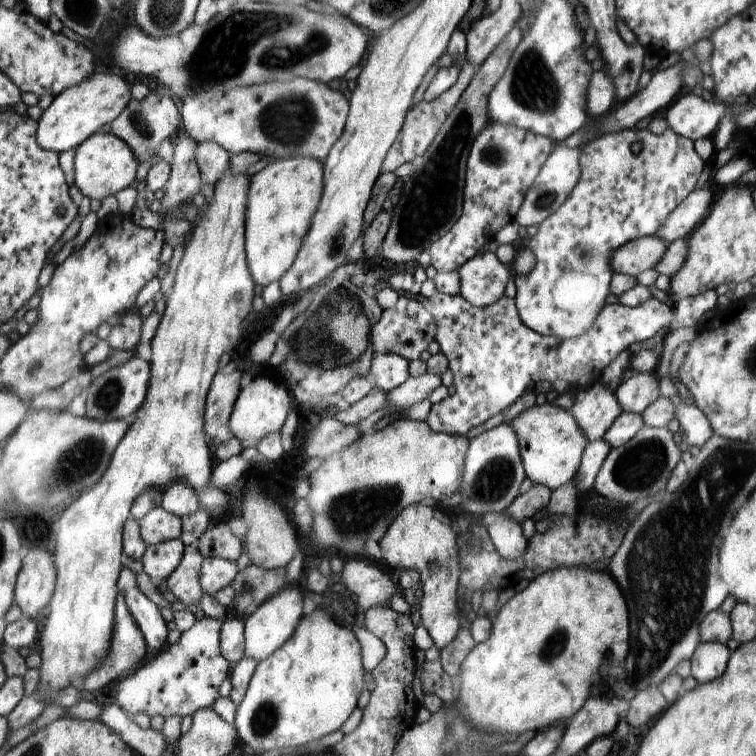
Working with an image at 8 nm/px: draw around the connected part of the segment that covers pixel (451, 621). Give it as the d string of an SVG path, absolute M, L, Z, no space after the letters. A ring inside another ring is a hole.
M422 502L407 506L388 526L386 534L378 542L383 558L399 574L407 570L417 570L421 578L420 588L423 596L420 602L421 623L426 627L435 646L440 650L448 646L458 634L458 576L461 576L459 565L459 544L456 534L450 526L448 516L430 503Z

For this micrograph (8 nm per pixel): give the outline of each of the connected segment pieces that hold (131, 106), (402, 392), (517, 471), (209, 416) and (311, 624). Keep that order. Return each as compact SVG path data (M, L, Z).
M150 91L141 100L131 99L127 102L127 108L111 122L111 133L123 139L142 164L158 156L160 142L168 140L178 130L181 116L182 114L178 114L178 108L172 102L172 96L158 96L156 91Z
M428 372L415 377L410 375L400 386L387 392L388 407L396 407L396 410L410 408L416 402L430 398L430 395L440 386L440 383L442 383L441 377Z
M504 422L471 438L463 468L462 484L458 489L462 496L460 506L464 512L474 514L476 518L483 517L487 512L501 514L510 508L510 504L514 504L518 488L526 478L524 469L519 437L510 424Z
M234 370L228 376L216 374L211 390L208 393L206 412L206 431L210 438L214 438L220 426L229 421L234 403L241 390L240 370Z
M324 606L310 614L304 614L291 640L266 660L259 662L260 670L255 670L256 678L251 678L252 690L248 690L248 698L243 698L244 702L237 704L233 725L247 750L253 755L262 755L272 748L295 748L334 730L340 730L340 726L356 708L356 702L359 702L358 692L363 692L364 668L361 654L361 646L354 631L336 624L336 620L324 612Z

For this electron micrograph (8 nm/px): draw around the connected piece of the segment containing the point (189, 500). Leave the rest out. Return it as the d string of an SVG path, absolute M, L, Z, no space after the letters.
M172 483L172 486L163 488L162 493L161 507L180 518L202 508L193 488L183 483Z

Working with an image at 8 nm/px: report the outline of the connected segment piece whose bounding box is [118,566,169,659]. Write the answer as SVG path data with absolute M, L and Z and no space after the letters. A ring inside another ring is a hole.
M126 566L123 568L123 573L119 574L118 585L119 592L124 595L127 602L128 610L131 610L137 626L146 636L147 659L151 659L166 646L169 633L166 621L160 614L160 608L140 591L135 574Z

